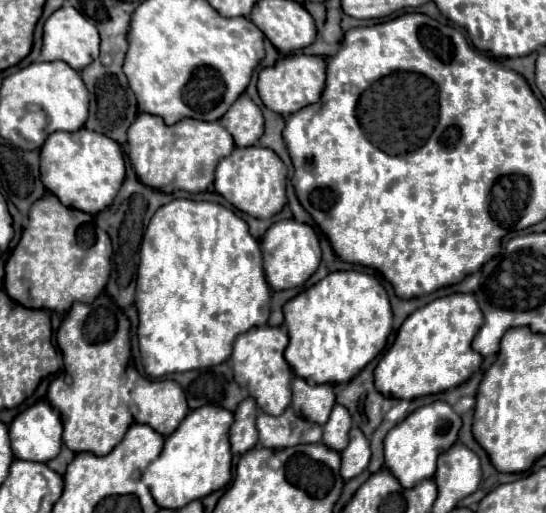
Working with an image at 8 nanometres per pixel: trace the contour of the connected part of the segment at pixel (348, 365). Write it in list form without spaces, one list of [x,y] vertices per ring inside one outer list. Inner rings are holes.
[[[335,271],[317,285],[285,303],[285,327],[289,345],[285,359],[295,375],[311,385],[351,381],[387,345],[393,331],[393,315],[383,285],[369,273]]]

